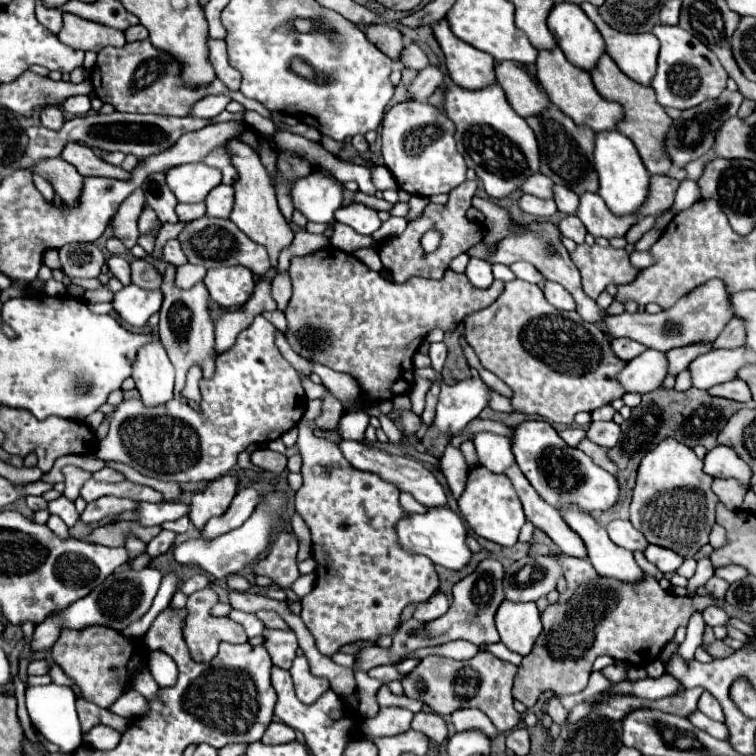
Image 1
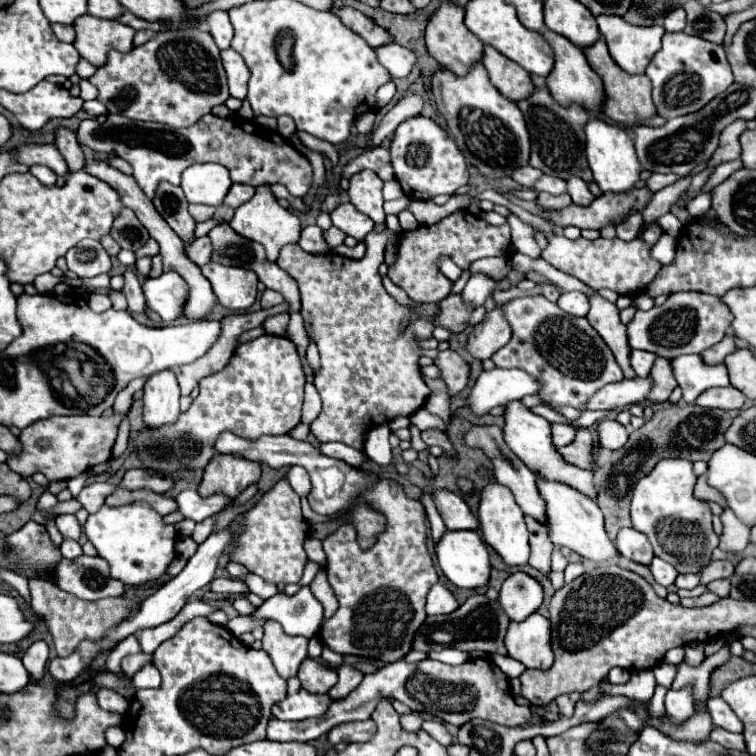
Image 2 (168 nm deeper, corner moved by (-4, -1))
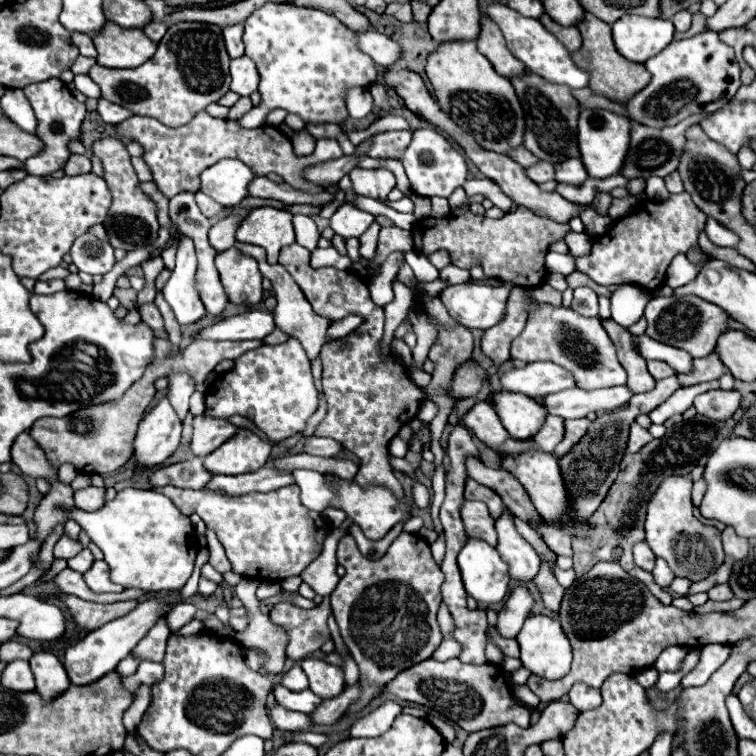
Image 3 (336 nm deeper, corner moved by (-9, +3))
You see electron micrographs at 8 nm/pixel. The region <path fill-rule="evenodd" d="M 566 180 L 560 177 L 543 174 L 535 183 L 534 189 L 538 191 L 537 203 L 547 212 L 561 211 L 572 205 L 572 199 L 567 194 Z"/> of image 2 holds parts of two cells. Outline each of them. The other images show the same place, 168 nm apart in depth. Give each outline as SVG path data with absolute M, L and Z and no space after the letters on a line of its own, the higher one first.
M543 174L540 179L535 183L534 189L538 192L543 191L551 195L563 195L567 194L566 180L560 179L560 177L550 176Z
M540 191L538 192L537 203L542 208L545 208L547 212L550 211L561 211L562 209L566 209L569 205L572 205L572 199L569 194L563 195L551 195L546 192Z

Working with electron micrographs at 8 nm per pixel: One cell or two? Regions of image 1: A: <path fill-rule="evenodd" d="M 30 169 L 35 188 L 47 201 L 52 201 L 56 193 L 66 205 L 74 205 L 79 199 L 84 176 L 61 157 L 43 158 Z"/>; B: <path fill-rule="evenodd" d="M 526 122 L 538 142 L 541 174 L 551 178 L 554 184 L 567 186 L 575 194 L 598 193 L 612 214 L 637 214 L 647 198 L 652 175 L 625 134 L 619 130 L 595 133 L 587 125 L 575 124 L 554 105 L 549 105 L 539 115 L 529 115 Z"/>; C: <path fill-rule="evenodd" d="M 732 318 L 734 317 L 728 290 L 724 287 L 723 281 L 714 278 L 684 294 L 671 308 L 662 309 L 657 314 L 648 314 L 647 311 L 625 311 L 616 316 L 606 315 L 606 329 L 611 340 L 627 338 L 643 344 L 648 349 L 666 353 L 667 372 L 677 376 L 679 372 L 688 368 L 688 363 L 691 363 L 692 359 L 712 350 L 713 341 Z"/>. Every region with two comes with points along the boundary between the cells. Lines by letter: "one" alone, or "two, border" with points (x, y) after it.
A: two, border (32, 173), (39, 173), (50, 184), (55, 193)
B: two, border (596, 133), (594, 135), (591, 161), (597, 174), (598, 192)
C: two, border (711, 343), (683, 345), (668, 349), (665, 352)

